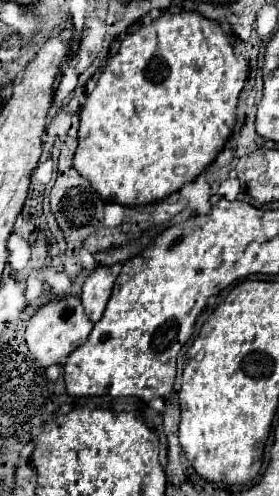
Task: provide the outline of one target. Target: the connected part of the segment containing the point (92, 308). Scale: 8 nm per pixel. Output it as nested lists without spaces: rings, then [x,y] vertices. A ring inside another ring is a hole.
[[[99,265],[87,279],[81,291],[81,301],[85,307],[85,313],[89,315],[89,319],[95,323],[103,317],[105,305],[109,301],[111,289],[115,285],[115,275],[111,273],[109,267]]]

